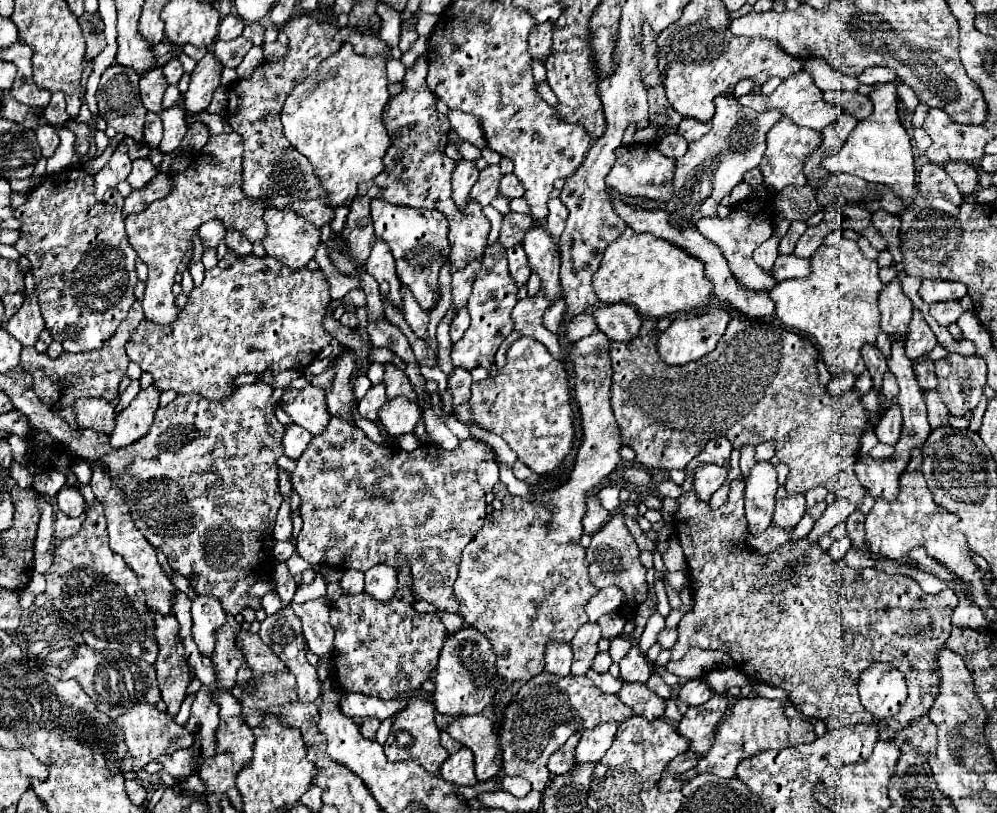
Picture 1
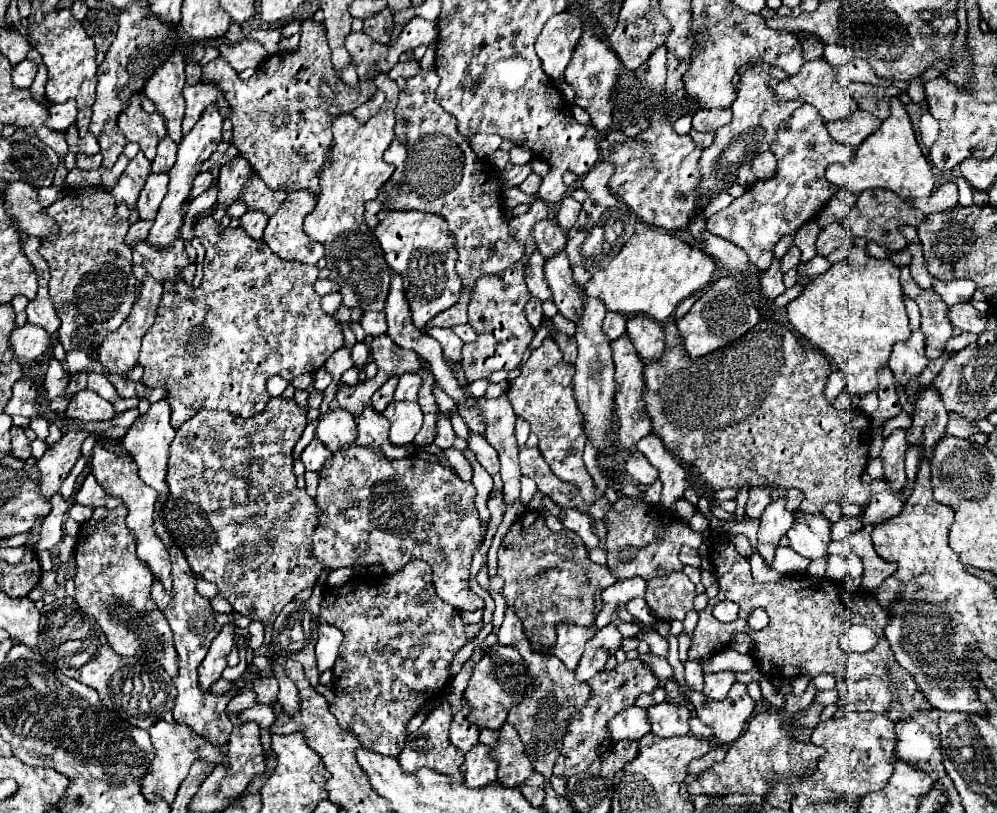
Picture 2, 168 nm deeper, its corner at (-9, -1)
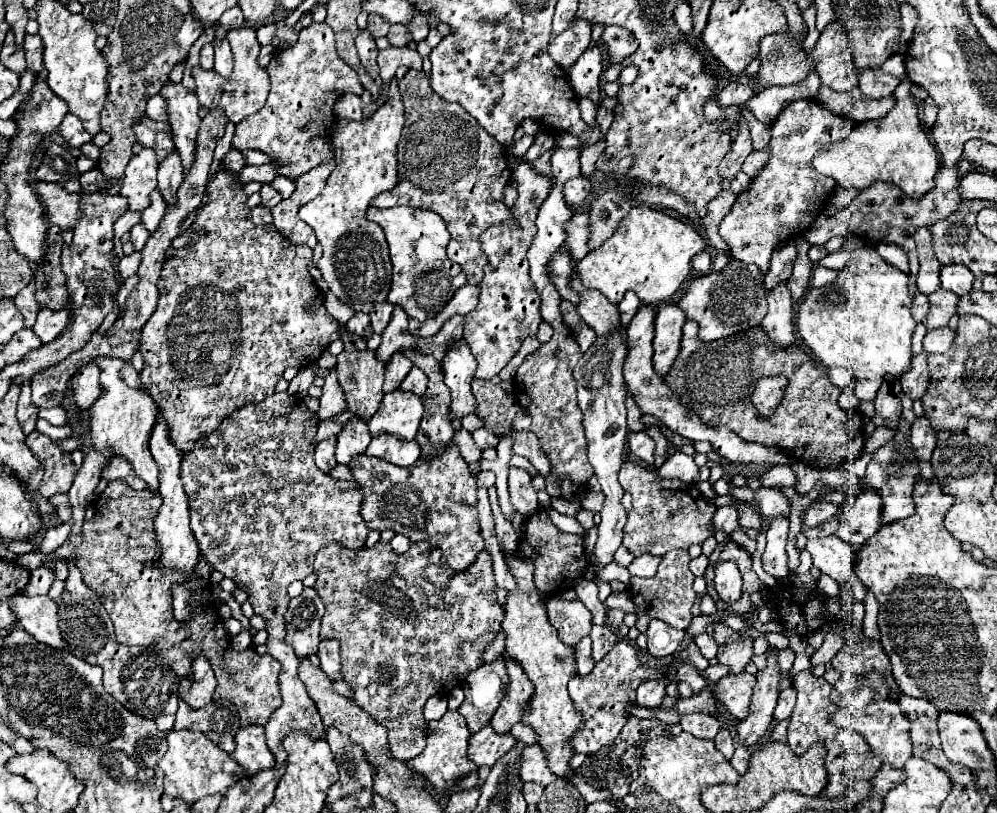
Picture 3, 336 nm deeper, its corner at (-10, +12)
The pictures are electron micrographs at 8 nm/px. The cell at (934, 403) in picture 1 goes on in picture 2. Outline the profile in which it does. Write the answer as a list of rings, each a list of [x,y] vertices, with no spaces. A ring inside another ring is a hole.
[[[950,413],[950,421],[948,421],[946,433],[948,433],[948,435],[956,435],[956,437],[968,439],[968,437],[980,433],[980,429],[978,429],[976,423],[970,423],[970,421],[966,421],[964,417],[960,417],[960,415],[956,415],[956,413]]]

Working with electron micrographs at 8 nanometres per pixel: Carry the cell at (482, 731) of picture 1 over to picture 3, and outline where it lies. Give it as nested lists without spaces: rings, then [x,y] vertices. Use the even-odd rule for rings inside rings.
[[[539,744],[525,746],[525,750],[521,752],[519,764],[521,764],[519,776],[523,782],[539,782],[539,784],[547,786],[555,780],[555,774],[547,768],[543,750],[539,750]]]

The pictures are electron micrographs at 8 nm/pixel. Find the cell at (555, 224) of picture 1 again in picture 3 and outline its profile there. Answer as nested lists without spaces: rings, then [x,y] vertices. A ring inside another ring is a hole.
[[[577,176],[573,180],[567,180],[563,186],[565,202],[569,206],[579,206],[587,198],[589,192],[591,192],[591,182],[585,176]]]

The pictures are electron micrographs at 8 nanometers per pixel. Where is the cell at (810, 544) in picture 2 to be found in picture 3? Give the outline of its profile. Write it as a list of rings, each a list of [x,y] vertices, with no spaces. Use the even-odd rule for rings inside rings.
[[[831,534],[825,538],[809,538],[805,546],[813,558],[813,566],[817,566],[823,574],[829,574],[835,582],[849,582],[851,572],[855,570],[853,550],[839,536]]]

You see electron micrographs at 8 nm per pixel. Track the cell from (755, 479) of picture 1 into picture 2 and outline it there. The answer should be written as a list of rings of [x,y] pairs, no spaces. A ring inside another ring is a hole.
[[[786,499],[772,501],[760,519],[760,531],[758,531],[758,545],[756,551],[764,559],[766,567],[770,567],[774,553],[780,545],[780,539],[786,535],[786,531],[792,527],[792,513],[784,507]]]

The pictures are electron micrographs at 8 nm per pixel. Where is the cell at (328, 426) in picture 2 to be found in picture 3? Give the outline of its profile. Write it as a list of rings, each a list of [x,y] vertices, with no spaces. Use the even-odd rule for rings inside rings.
[[[353,416],[347,420],[337,434],[337,448],[335,448],[335,458],[339,464],[347,464],[353,456],[363,454],[367,444],[371,442],[371,434],[367,430],[367,424],[363,418]]]

